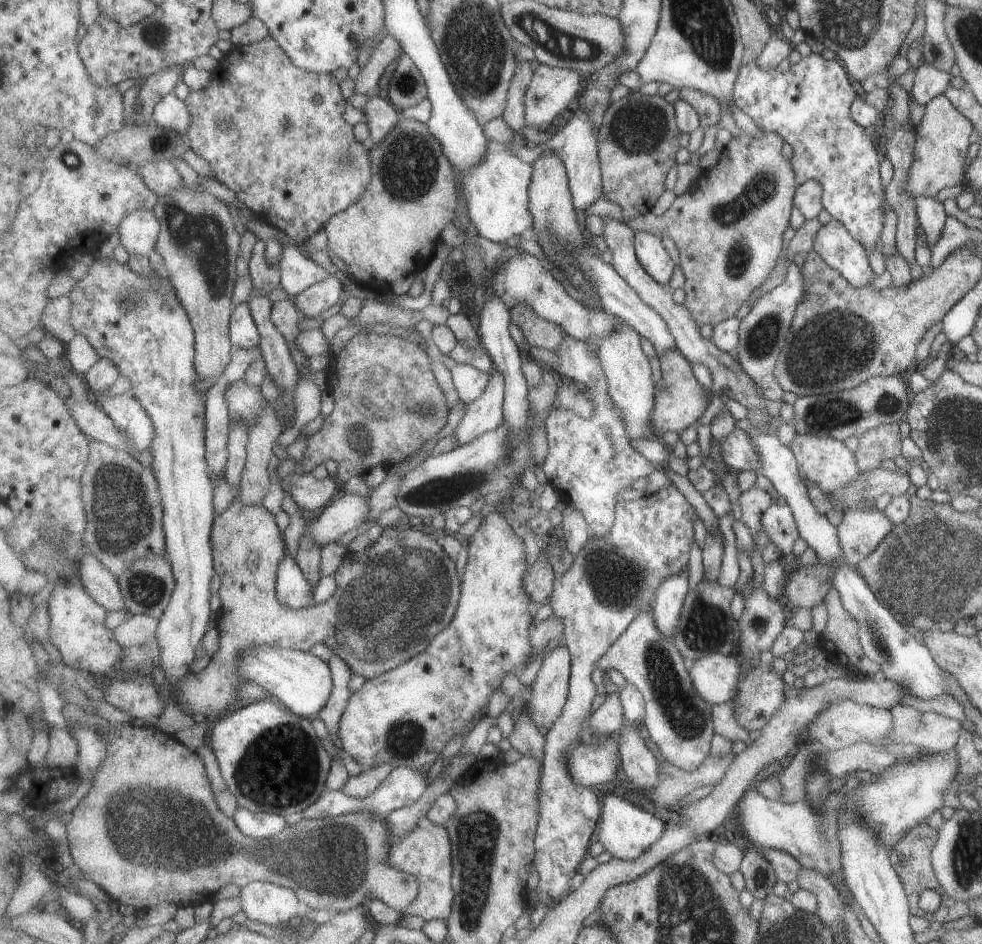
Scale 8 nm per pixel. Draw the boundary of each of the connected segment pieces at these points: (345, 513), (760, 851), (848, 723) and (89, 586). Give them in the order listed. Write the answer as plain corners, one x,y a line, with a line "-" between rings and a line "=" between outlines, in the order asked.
340,493
330,506
321,510
306,530
319,546
328,546
369,520
370,496
=
753,844
751,849
744,854
744,860
740,868
746,882
746,890
749,890
755,899
764,900
769,894
774,893
777,882
777,872
773,868
772,861
765,856
765,848
=
845,698
831,704
829,708
823,708
823,712
817,714
815,720
811,720
807,729
809,736
828,750
847,748
857,742
885,745
885,734
890,734
891,729
891,714
887,709
857,704
851,698
=
87,545
83,547
79,574
87,592
101,606
104,606
109,614
111,614
113,610
128,610
123,604
123,595
121,595
120,584
116,576
91,552
91,549

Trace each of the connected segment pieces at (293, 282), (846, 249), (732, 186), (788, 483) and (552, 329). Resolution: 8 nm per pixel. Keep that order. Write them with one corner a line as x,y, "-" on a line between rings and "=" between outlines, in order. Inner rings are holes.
295,243
282,245
283,254
277,262
281,274
281,295
294,298
334,274
305,255
301,246
=
831,219
819,230
814,250
853,287
871,286
875,280
868,250
839,220
=
760,130
760,134
756,136
741,132
738,138
733,138
724,148
718,163
709,171
702,171
701,175
693,182
688,191
678,196
661,216
655,216
653,212
647,212
647,214
628,222
629,227
636,234
641,231
657,234
661,237
669,236
673,238
681,254
680,268
686,275
686,284
684,286
686,302
684,306
693,314
697,324
700,326
711,324
711,326
715,327
720,323
724,323
724,321
729,318
736,317
737,312
744,307
749,298
768,281
772,272
776,269
777,264
780,262
781,256
784,255
786,243
783,241
783,234
785,234
785,230
787,230
789,226
791,227
792,224
793,208
796,208
794,199
798,185
796,182
796,173
795,170
793,170
790,160
783,156
783,146
785,146
785,140
775,132
764,132
=
751,430
751,438
753,438
753,446
761,458
761,475
764,475
772,483
774,489
780,497
783,497
788,506
793,510
797,527
799,528
800,537
813,548
821,562
835,562
841,558
841,544
839,544
838,528
835,527
827,518
827,515
821,516
817,512
817,508
813,506
808,492
808,486
803,484
801,478
797,458
793,454
790,446
785,446
776,434
769,435
759,432
759,430
=
519,304
511,309
512,324
517,325
531,347
556,351
568,339
561,324
546,320
533,311
531,304

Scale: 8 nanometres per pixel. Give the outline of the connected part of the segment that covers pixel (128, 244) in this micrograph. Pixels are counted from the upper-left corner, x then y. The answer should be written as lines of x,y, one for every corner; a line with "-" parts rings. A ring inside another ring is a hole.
138,210
124,218
117,233
120,243
130,255
149,257
156,251
160,221
153,210

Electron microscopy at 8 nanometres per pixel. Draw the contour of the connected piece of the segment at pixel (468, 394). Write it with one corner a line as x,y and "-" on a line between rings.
456,363
451,371
460,401
466,406
484,395
491,379
489,373
475,369
472,365
461,363

